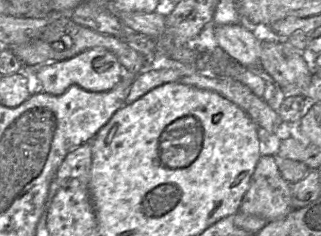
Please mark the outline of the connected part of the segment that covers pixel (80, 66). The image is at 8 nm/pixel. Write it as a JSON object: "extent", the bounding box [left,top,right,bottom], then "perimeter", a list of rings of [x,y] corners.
{"extent":[34,48,123,96],"perimeter":[[[92,48],[70,59],[41,65],[36,68],[34,81],[43,92],[58,96],[71,85],[78,85],[90,92],[109,91],[120,82],[123,75],[123,67],[113,53],[103,48]]]}

